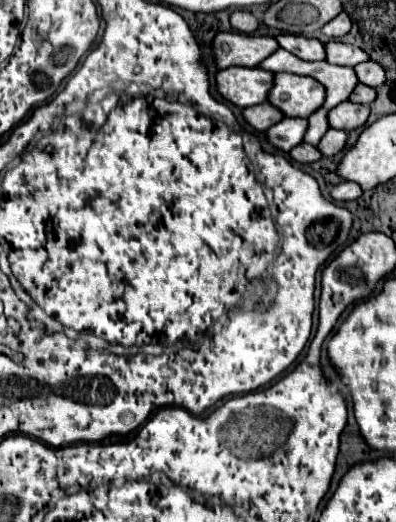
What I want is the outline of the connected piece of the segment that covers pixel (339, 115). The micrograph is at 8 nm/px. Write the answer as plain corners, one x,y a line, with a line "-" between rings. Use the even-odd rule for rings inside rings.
346,101
346,103
340,103
338,107
334,107
334,111
330,111
330,127
352,131
352,129
362,127
368,117
370,117
368,105
358,105
358,103

